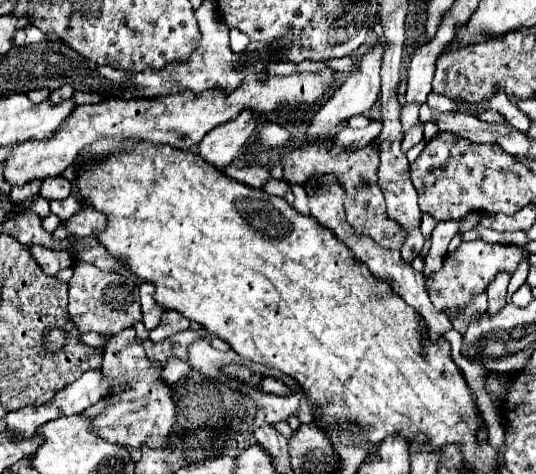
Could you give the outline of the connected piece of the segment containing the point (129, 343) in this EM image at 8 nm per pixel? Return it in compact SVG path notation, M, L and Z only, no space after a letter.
M126 328L108 340L108 344L104 348L102 372L110 382L110 394L108 394L108 402L106 402L106 408L102 410L102 414L92 418L90 430L94 430L100 438L106 438L108 442L114 442L114 444L120 444L126 448L140 448L140 446L166 448L170 444L168 440L170 440L170 436L174 432L174 424L176 424L176 402L172 400L174 392L172 392L172 386L168 382L164 382L164 378L162 378L162 366L146 358L142 346L136 342L134 328Z

